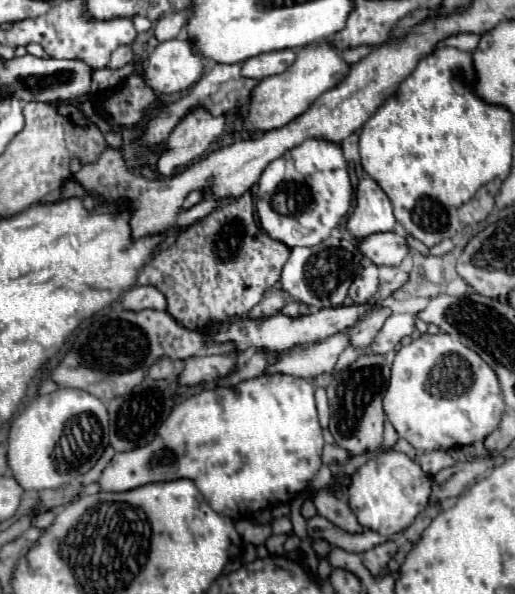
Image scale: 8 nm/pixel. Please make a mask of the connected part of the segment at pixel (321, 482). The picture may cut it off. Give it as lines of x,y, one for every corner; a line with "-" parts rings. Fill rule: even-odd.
323,466
321,472
315,476
313,484
315,484
315,496
313,496
313,502
317,506
317,512
319,516
331,520
335,526
347,530
347,532
359,532
363,530
353,514
353,510
349,508
347,502
343,500
337,500
333,494
325,492
325,484
331,480
329,476
329,466

